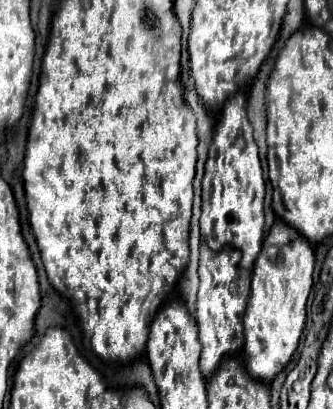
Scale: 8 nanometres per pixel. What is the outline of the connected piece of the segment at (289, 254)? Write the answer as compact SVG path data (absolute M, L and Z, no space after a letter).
M276 221L252 271L252 291L244 313L244 365L252 377L260 377L266 385L288 365L298 349L306 325L306 301L312 291L314 249L304 237L284 221Z

